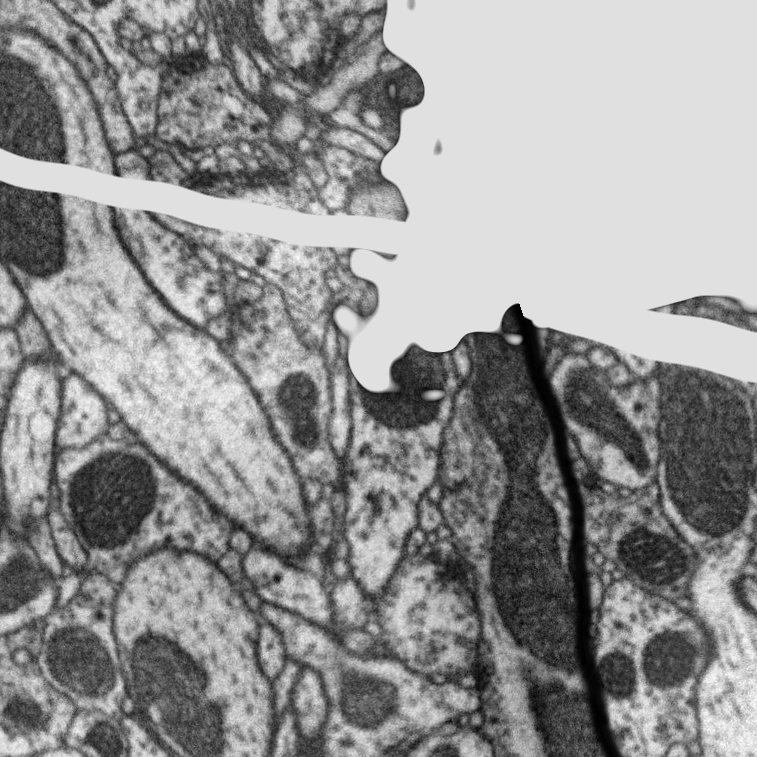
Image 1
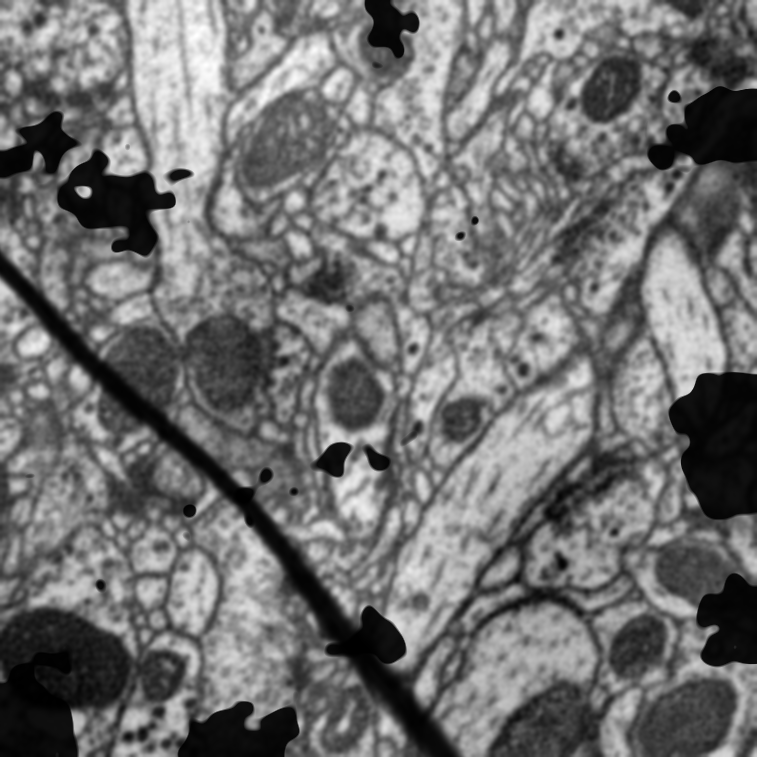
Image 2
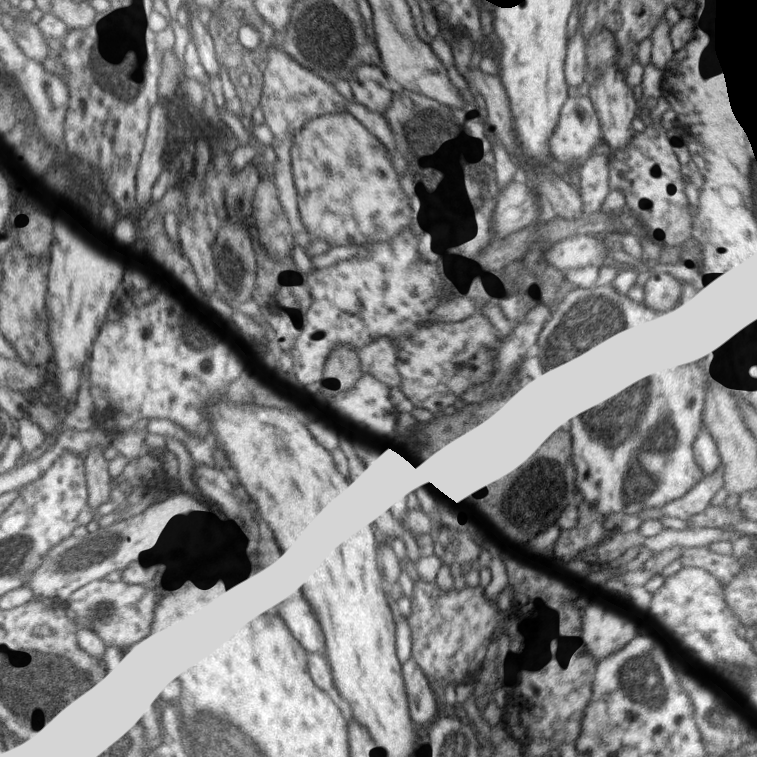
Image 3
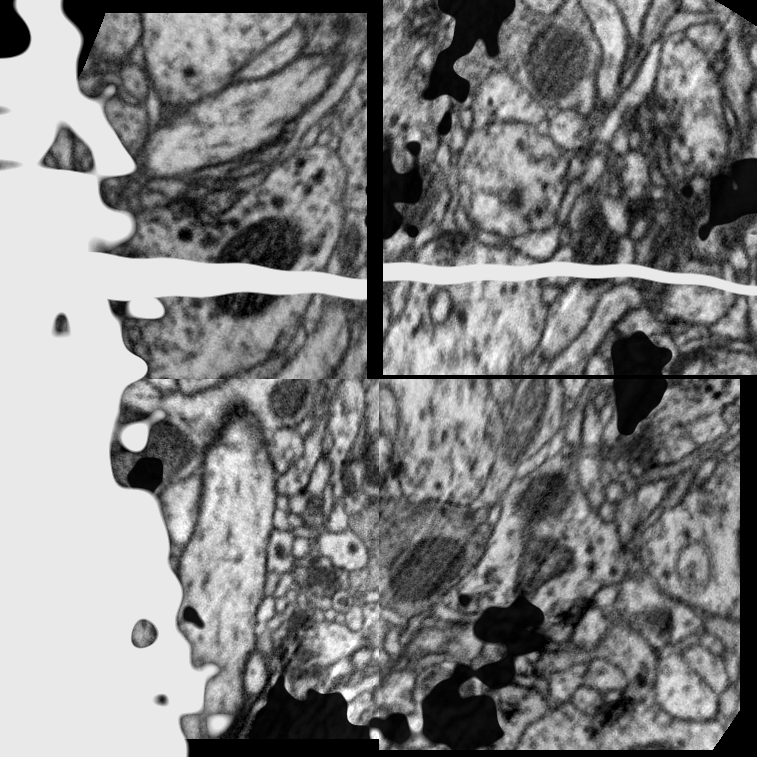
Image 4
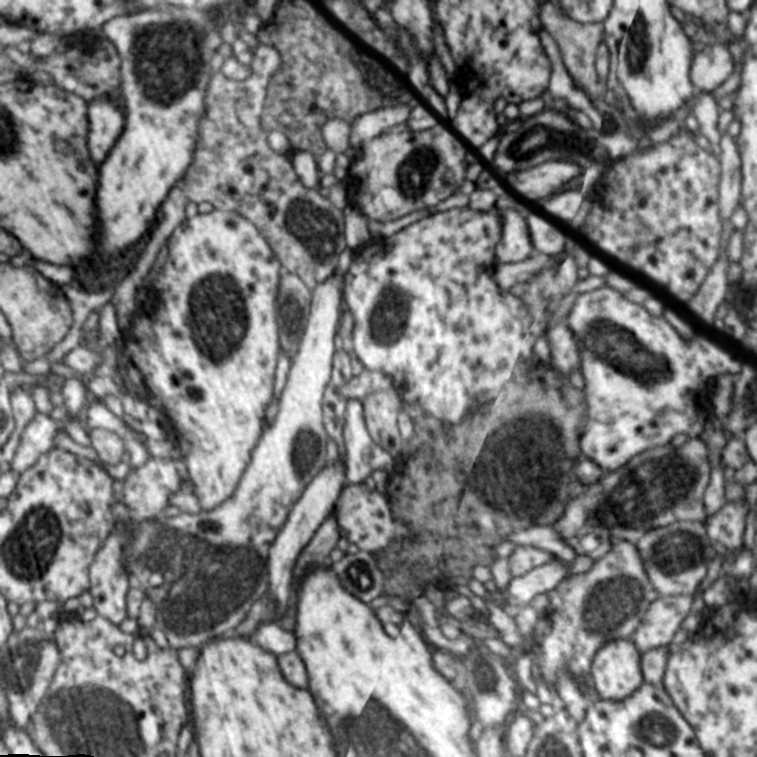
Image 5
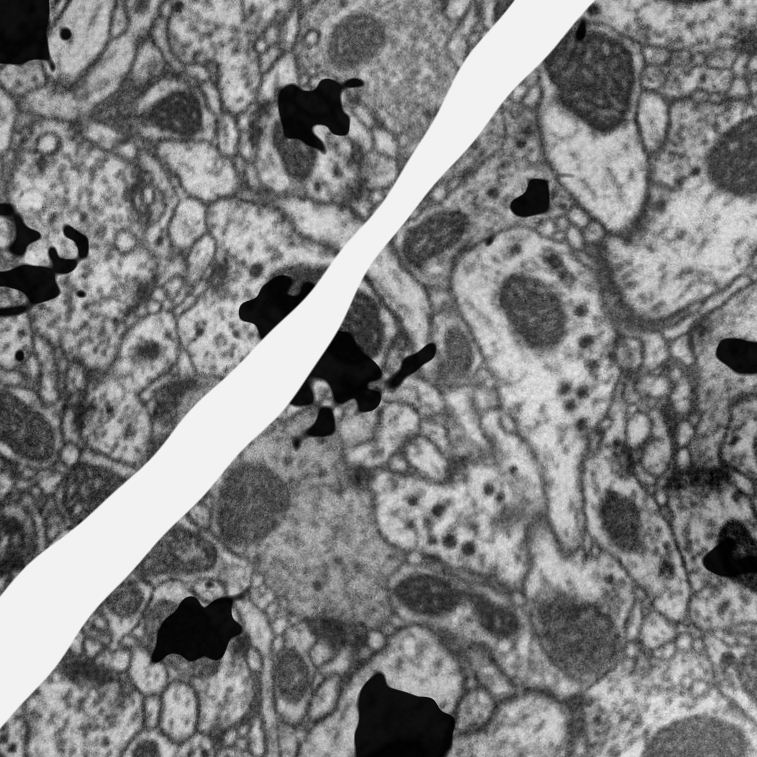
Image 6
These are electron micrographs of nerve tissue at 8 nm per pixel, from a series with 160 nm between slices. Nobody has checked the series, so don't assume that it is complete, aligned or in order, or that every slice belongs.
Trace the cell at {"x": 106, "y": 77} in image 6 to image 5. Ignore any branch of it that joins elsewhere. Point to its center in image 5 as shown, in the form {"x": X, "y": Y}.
{"x": 578, "y": 45}

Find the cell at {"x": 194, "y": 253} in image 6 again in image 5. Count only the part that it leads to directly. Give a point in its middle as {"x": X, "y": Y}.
{"x": 515, "y": 247}

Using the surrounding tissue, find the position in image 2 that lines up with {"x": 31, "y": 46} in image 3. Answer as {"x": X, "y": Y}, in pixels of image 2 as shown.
{"x": 699, "y": 70}

